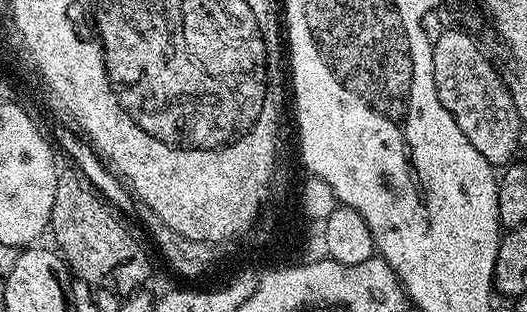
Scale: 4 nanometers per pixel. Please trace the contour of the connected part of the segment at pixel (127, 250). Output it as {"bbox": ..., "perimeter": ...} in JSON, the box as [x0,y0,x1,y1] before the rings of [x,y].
{"bbox":[50,167,148,294],"perimeter":[[[61,167],[57,174],[57,185],[54,193],[54,204],[50,223],[50,236],[56,239],[55,247],[64,258],[73,277],[84,280],[96,290],[111,290],[113,293],[132,294],[140,287],[148,276],[148,256],[140,245],[138,237],[132,233],[132,228],[127,224],[125,213],[115,207],[86,176],[75,167]]]}

